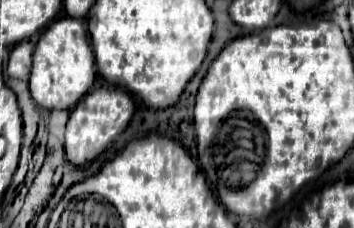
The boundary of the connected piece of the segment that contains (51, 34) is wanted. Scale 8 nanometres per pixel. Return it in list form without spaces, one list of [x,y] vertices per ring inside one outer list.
[[[72,17],[56,19],[36,43],[30,73],[30,93],[34,101],[46,109],[72,109],[80,97],[90,91],[94,79],[94,55],[84,23]]]

